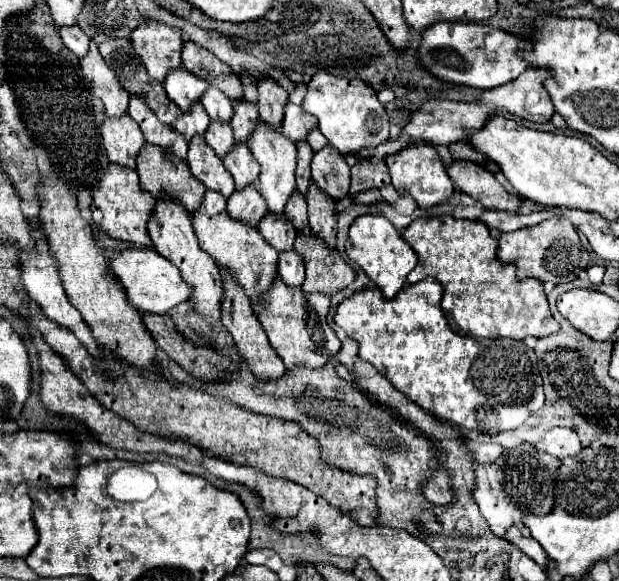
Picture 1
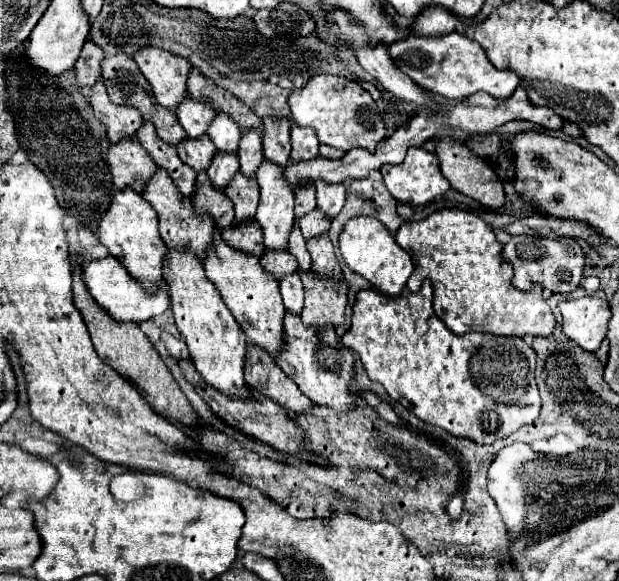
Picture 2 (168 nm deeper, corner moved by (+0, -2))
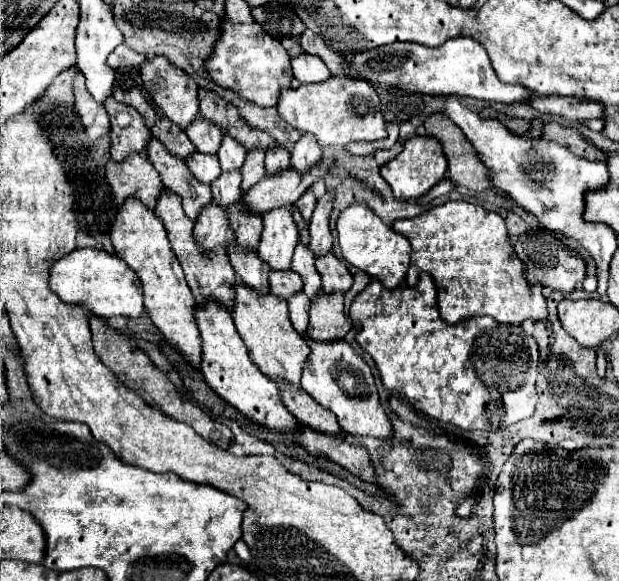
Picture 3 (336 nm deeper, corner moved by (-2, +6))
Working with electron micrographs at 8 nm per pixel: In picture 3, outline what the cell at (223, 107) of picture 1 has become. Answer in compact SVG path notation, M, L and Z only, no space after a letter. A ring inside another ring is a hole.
M224 137L218 151L218 159L220 159L222 171L242 169L246 159L246 149L242 149L242 145L238 145L238 141L234 141L232 137Z

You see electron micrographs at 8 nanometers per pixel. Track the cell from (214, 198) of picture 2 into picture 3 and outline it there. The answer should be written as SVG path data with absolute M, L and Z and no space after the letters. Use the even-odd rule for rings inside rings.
M216 203L202 209L198 221L194 223L194 239L202 245L204 251L228 247L230 243L234 243L236 237L230 229L226 209L220 209Z

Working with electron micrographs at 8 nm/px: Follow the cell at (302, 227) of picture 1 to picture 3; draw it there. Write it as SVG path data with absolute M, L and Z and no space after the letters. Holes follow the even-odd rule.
M298 245L294 259L292 259L292 269L302 277L304 281L304 293L308 299L318 297L322 285L320 285L320 273L314 267L314 257L306 245Z

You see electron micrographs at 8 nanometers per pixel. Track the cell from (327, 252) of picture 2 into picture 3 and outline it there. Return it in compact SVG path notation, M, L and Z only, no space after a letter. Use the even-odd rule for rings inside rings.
M328 253L324 257L316 259L316 269L322 277L322 291L324 293L346 293L352 287L352 275L346 269L342 261L334 257L334 253Z

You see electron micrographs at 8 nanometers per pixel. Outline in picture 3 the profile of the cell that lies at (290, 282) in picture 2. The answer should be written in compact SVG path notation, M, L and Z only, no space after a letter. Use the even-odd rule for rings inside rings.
M298 293L294 295L290 301L288 301L288 309L290 309L290 321L294 325L294 329L304 335L306 333L306 327L308 327L308 309L310 309L310 301L306 299L304 293Z

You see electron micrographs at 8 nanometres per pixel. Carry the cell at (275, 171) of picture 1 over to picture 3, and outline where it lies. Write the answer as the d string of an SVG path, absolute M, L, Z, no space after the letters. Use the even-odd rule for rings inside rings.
M290 207L272 209L264 215L264 231L258 257L274 271L290 269L294 247L298 245L298 229L292 221Z

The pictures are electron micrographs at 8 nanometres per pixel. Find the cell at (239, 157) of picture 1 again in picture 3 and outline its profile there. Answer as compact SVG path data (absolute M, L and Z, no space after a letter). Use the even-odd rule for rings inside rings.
M240 201L230 205L228 209L228 217L230 217L230 227L236 235L236 241L240 247L248 249L248 251L256 251L258 249L258 241L260 241L260 233L262 233L262 219L250 213L244 213L244 209L240 207Z

